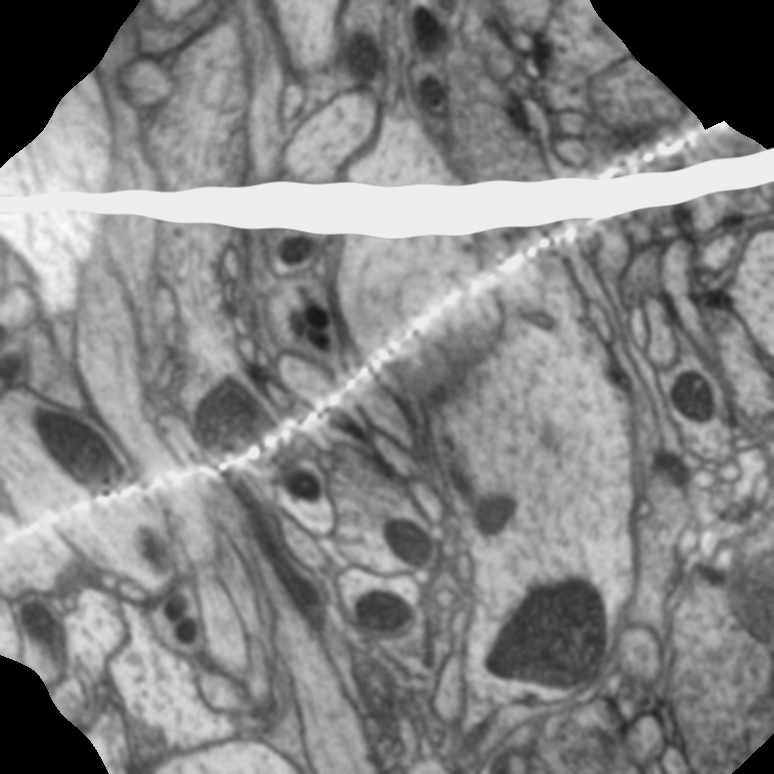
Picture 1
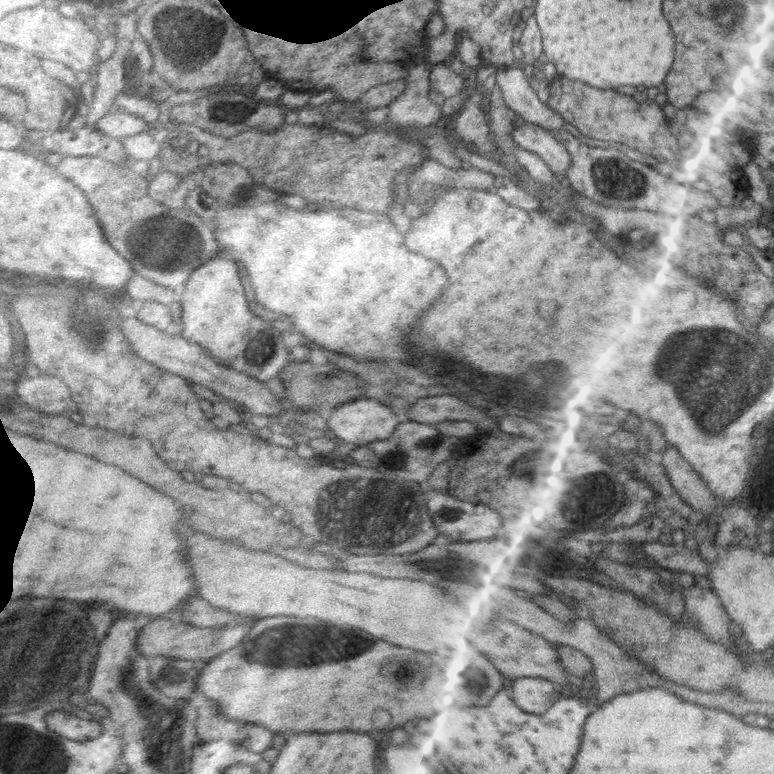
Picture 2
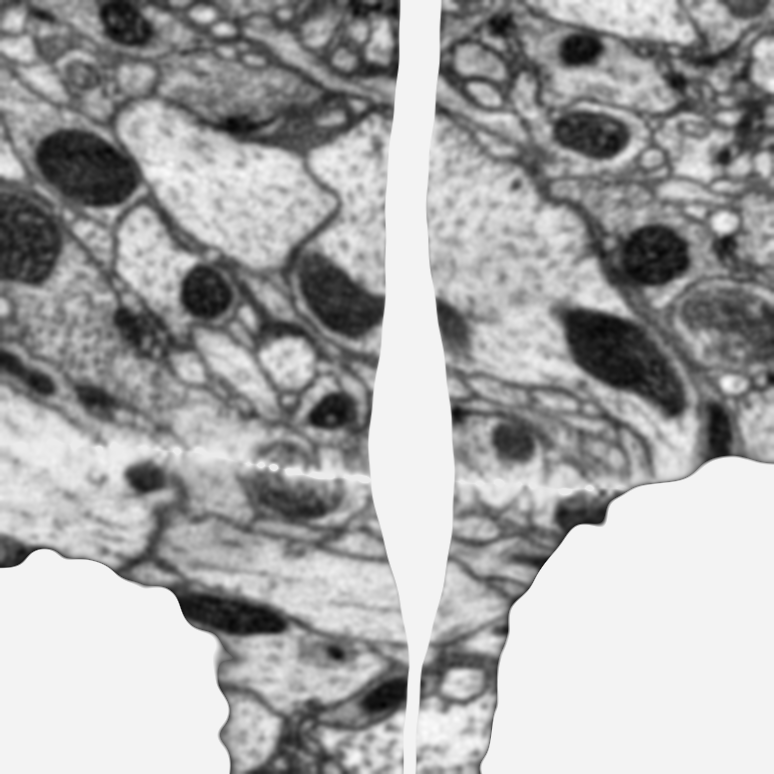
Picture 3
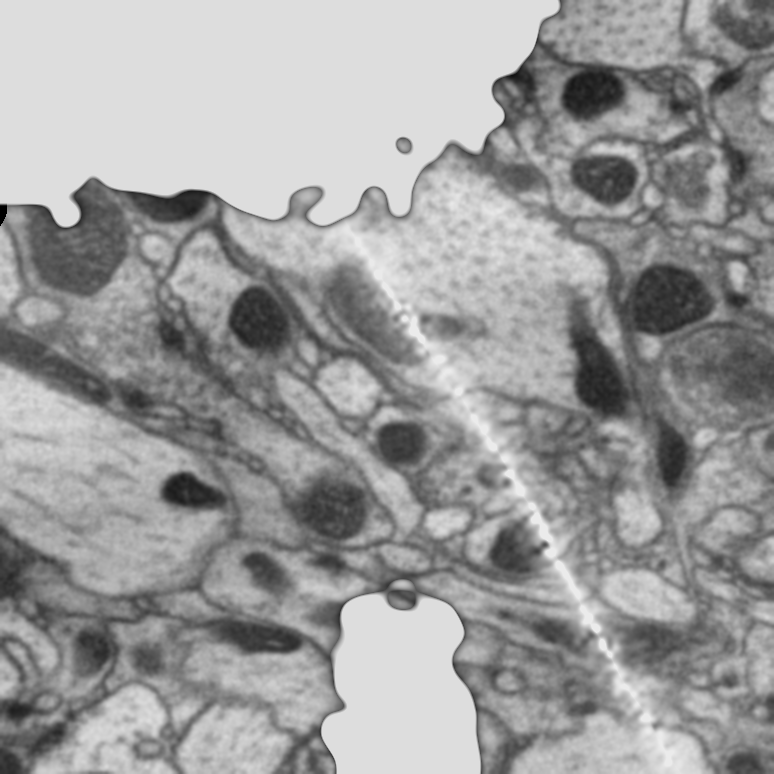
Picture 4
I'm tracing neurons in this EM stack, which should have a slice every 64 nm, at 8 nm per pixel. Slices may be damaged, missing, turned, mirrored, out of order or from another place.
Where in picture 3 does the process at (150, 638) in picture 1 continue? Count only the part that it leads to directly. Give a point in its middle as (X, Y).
(469, 757)

